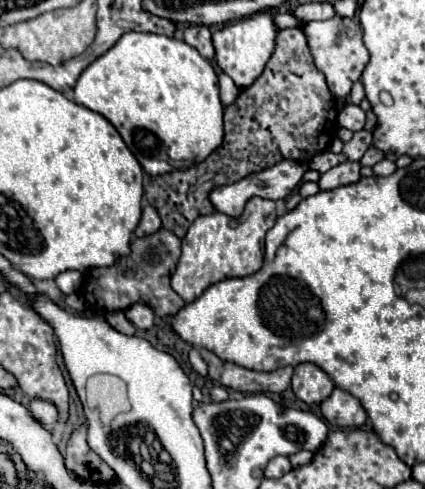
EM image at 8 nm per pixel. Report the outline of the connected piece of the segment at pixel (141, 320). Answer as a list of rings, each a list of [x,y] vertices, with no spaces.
[[[136,303],[136,305],[128,307],[124,313],[138,329],[150,329],[154,325],[154,311],[148,305]]]

